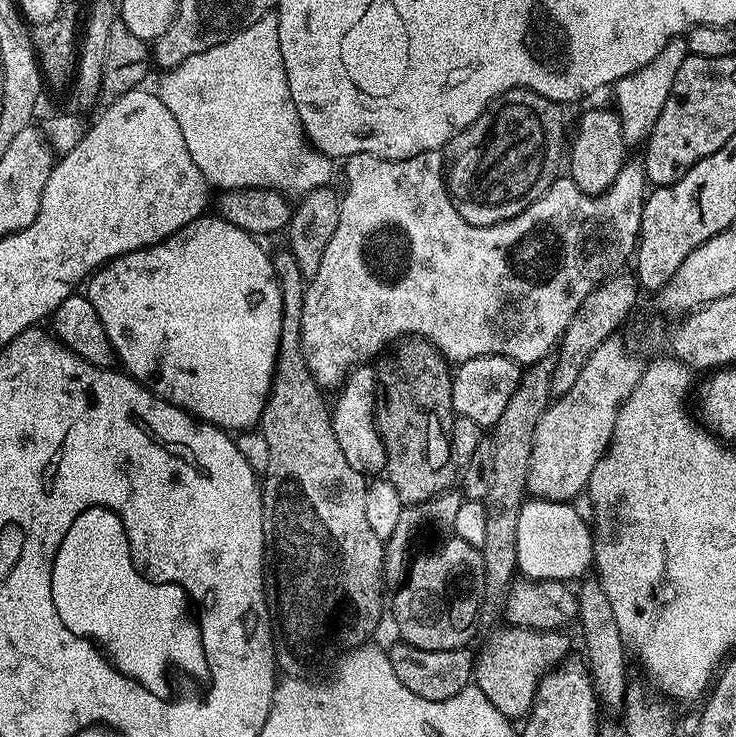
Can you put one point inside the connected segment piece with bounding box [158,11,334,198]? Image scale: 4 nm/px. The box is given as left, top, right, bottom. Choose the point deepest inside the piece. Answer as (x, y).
(231, 104)

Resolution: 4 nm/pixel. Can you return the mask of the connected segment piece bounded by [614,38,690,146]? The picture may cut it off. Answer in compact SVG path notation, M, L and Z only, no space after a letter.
M684 38L668 40L662 50L658 50L652 62L646 62L642 70L628 74L614 85L616 117L622 122L622 134L625 145L643 145L652 132L654 122L658 122L658 114L662 114L662 106L666 106L666 98L670 98L670 86L674 86L674 74L678 74L682 62L689 56L688 41Z

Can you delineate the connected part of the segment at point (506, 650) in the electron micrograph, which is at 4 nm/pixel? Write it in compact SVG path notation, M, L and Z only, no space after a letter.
M500 626L491 633L492 636L477 651L474 656L474 684L494 702L494 706L503 716L509 718L527 717L532 711L532 703L536 700L536 691L542 682L542 678L547 676L561 660L569 655L568 640L564 637L563 631L539 632L536 628L514 628L511 626Z

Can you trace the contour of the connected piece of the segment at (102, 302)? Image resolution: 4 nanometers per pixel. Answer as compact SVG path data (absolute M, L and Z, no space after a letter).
M205 214L158 244L139 248L124 256L117 256L115 260L109 260L107 264L91 273L86 281L86 295L94 306L94 314L98 314L98 319L102 322L102 330L116 354L119 367L139 384L149 388L154 395L161 396L166 402L178 406L196 419L205 420L208 424L232 434L252 430L259 425L260 415L268 401L268 392L272 388L272 375L276 373L276 355L282 330L282 300L276 271L272 266L272 256L264 253L260 244L263 243L246 230L231 225L216 214Z

